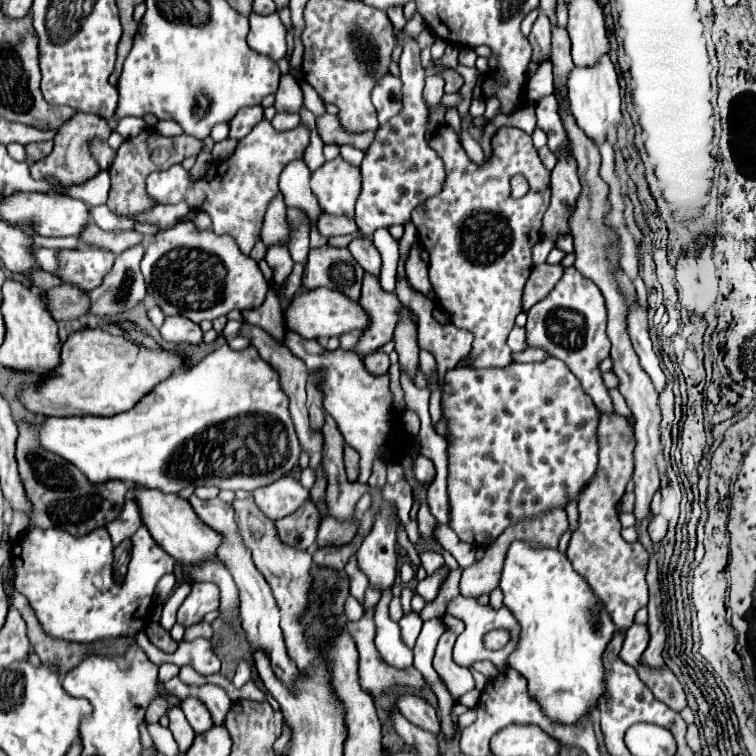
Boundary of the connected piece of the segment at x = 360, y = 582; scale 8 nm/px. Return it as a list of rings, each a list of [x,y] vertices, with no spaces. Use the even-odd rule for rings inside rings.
[[[352,556],[352,560],[346,564],[346,570],[348,570],[348,576],[350,576],[350,594],[356,600],[362,600],[364,592],[368,588],[368,578],[364,574],[360,574],[360,570],[356,568],[356,556]]]

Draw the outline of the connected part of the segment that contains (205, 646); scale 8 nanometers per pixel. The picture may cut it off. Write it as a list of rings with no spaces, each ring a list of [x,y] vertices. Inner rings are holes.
[[[140,632],[136,636],[136,642],[146,652],[149,660],[158,666],[167,662],[176,664],[176,666],[192,666],[202,676],[210,676],[220,670],[220,660],[212,650],[210,640],[206,640],[206,638],[196,638],[192,642],[180,640],[178,648],[172,654],[154,650],[154,646],[150,644],[150,640],[144,632]]]

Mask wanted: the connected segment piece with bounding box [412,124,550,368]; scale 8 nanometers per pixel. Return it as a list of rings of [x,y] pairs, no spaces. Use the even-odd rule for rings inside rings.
[[[442,124],[434,132],[430,146],[438,152],[438,156],[446,164],[446,184],[440,196],[426,200],[422,208],[416,208],[416,212],[412,212],[412,222],[416,226],[420,246],[430,254],[428,276],[430,276],[432,290],[436,294],[440,308],[450,314],[450,322],[456,328],[474,334],[474,344],[470,352],[470,358],[474,360],[472,366],[504,368],[512,362],[506,338],[514,328],[516,316],[522,312],[522,288],[534,266],[532,246],[540,240],[540,220],[550,204],[550,172],[540,162],[532,138],[518,128],[500,128],[494,134],[492,138],[494,156],[490,162],[484,162],[484,166],[476,166],[474,162],[470,162],[456,132],[448,124]],[[516,174],[522,174],[530,184],[528,194],[522,198],[510,196],[510,178]],[[466,234],[486,234],[486,248],[482,250],[478,248],[474,256],[472,256],[472,248],[470,252],[466,252]]]

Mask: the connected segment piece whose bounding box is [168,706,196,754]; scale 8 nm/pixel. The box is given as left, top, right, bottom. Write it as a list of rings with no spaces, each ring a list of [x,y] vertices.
[[[172,706],[170,712],[168,712],[168,718],[170,718],[170,730],[174,734],[174,740],[180,748],[180,752],[184,754],[190,746],[192,746],[192,740],[196,736],[196,732],[192,730],[192,726],[188,724],[184,712],[180,712],[178,706]]]

